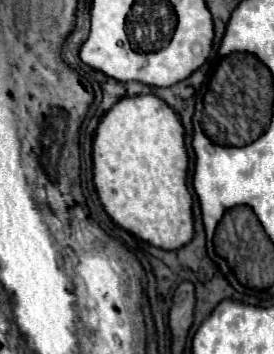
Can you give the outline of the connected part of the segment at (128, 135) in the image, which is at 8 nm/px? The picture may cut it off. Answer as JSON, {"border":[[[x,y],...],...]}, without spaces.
{"border":[[[158,96],[118,100],[100,120],[92,142],[92,172],[106,214],[144,242],[178,250],[194,236],[192,196],[186,188],[188,156],[176,112]]]}

